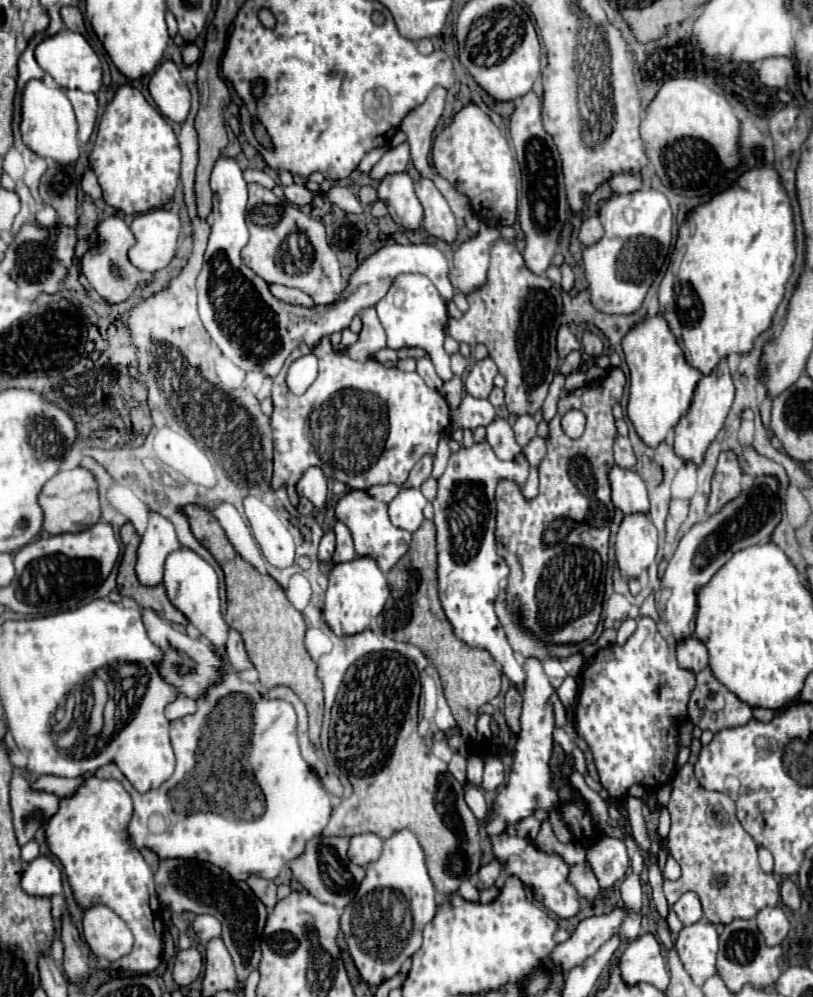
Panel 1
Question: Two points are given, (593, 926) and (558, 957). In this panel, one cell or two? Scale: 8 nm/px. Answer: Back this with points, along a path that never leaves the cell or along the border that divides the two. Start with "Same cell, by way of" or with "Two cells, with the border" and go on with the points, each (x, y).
Same cell, by way of (578, 945)

